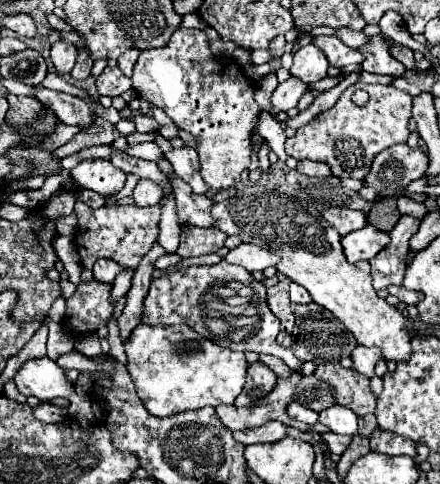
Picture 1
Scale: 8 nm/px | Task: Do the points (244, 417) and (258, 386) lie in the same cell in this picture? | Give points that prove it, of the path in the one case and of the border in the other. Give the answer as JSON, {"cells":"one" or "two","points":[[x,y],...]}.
{"cells":"two","points":[[233,405],[237,407],[253,406],[270,394],[270,392],[274,391],[279,378]]}

